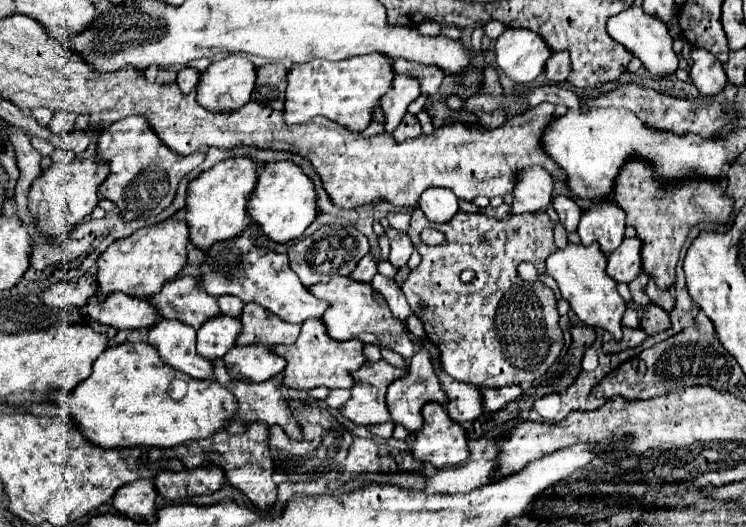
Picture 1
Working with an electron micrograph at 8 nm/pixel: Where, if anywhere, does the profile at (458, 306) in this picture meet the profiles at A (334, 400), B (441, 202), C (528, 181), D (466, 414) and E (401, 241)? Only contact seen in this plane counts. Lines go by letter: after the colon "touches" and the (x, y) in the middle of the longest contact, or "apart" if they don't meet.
A: apart
B: touches (434, 221)
C: touches (528, 212)
D: touches (456, 379)
E: touches (410, 240)

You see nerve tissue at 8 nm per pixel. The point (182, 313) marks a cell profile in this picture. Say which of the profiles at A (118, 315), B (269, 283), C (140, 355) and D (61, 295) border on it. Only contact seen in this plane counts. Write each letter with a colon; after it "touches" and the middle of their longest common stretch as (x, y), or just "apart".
A: touches (156, 306)
B: touches (204, 289)
C: apart
D: apart

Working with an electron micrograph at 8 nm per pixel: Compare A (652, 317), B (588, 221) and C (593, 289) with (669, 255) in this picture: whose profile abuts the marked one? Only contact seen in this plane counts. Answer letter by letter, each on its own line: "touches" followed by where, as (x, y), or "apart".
A: apart
B: touches (621, 209)
C: apart

